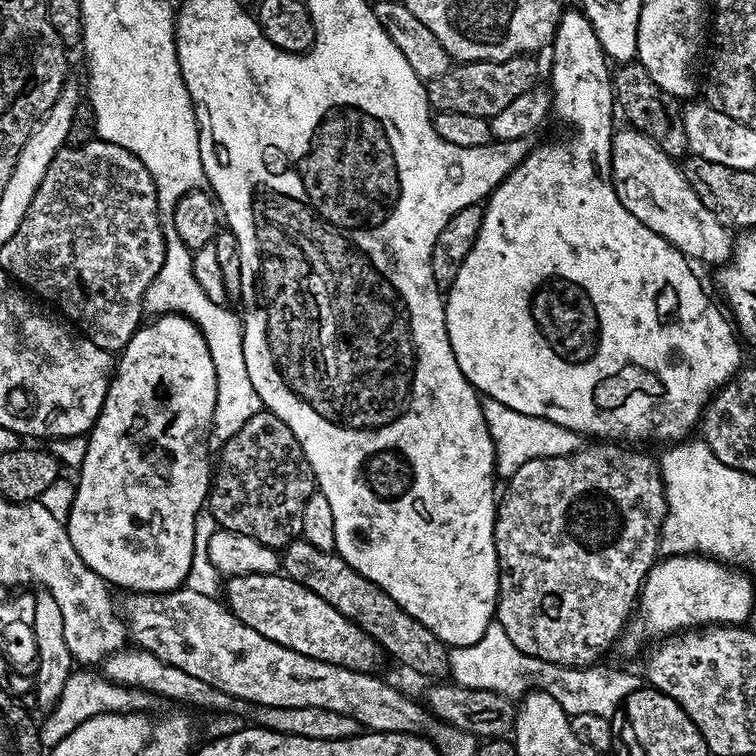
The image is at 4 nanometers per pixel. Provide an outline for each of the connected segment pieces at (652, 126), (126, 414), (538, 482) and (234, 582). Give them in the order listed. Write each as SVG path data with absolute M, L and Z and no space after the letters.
M624 62L619 65L620 69L612 72L612 94L615 107L625 116L627 123L636 131L641 132L646 138L654 143L673 158L684 158L689 155L688 143L686 142L686 126L682 126L682 104L677 97L666 94L650 74L638 62Z
M160 314L155 317L153 324L145 323L143 326L137 328L136 333L130 338L130 342L124 347L123 352L119 353L118 363L114 368L114 375L111 384L108 386L108 393L104 399L104 405L100 411L100 416L97 418L95 424L92 425L91 432L87 433L86 441L88 440L88 449L84 452L84 461L80 464L80 480L76 484L76 497L70 506L70 514L66 521L66 527L70 534L70 542L74 546L74 550L78 550L78 554L82 558L82 562L86 562L86 566L90 570L94 570L94 574L98 574L109 585L115 586L117 584L120 588L128 588L129 593L133 592L173 592L174 589L181 587L187 581L188 571L190 570L190 562L194 554L194 534L198 531L198 524L196 524L196 515L205 507L206 501L209 499L210 491L210 466L208 470L208 440L210 441L210 433L212 430L212 415L214 414L214 406L216 405L216 375L214 374L214 362L210 350L206 346L206 338L202 338L202 334L198 330L198 326L193 320L188 320L184 316L175 314Z
M592 442L589 446L581 446L574 454L566 454L558 458L534 458L526 462L526 466L518 469L518 474L507 477L502 495L496 506L496 525L494 526L494 546L496 561L500 567L500 585L496 595L495 623L506 630L506 638L522 650L522 654L530 654L530 658L538 658L549 666L562 668L590 668L601 663L600 660L626 631L626 625L638 604L640 590L644 579L653 564L657 563L660 550L660 527L668 509L664 497L664 483L660 477L660 466L644 452L635 452L635 447L625 446L620 442Z
M277 573L230 576L227 577L222 596L228 608L243 624L270 638L270 642L278 642L278 646L293 648L298 650L298 654L359 672L377 671L382 657L380 644L374 642L366 630L350 622L350 618L338 614L330 602L318 598L314 590L306 590L306 586L294 582L289 576Z

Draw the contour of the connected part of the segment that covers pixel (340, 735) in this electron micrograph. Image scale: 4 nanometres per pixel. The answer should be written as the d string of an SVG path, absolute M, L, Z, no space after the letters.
M125 648L116 651L102 662L102 674L116 684L128 688L140 688L153 696L168 700L176 700L190 706L196 706L211 713L233 713L241 716L251 725L270 729L272 732L284 733L287 736L314 738L315 740L345 740L363 733L362 725L354 718L337 714L330 710L317 707L270 707L261 704L245 702L244 699L234 698L225 691L210 686L200 678L191 677L176 666L165 664L154 654L141 648Z

